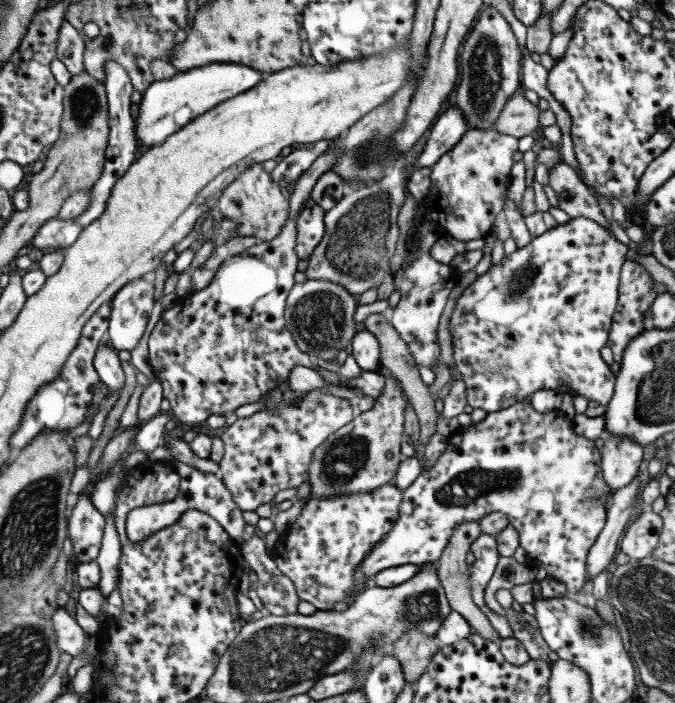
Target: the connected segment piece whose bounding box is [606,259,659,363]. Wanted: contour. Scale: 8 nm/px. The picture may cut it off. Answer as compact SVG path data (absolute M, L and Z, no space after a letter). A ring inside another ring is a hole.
M626 259L622 265L622 270L620 270L620 284L618 284L620 296L618 296L618 306L616 306L616 312L612 317L606 344L612 349L614 362L621 362L624 348L628 346L628 342L648 327L648 323L644 321L644 314L651 311L651 306L659 294L654 287L654 282L655 280L644 265L634 261L634 259Z

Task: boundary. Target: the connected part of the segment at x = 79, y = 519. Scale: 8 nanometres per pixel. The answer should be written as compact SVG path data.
M87 491L79 493L67 528L78 563L96 560L105 529L105 516L92 505L90 494Z

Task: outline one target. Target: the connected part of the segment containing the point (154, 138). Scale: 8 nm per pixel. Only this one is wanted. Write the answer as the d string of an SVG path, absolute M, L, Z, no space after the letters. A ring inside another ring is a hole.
M210 63L165 80L155 80L144 91L139 104L140 110L135 121L135 140L139 151L152 149L164 143L168 136L175 134L202 114L222 102L235 98L262 82L264 72L236 63Z

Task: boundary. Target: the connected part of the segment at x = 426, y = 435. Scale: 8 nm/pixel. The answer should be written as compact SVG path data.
M372 313L367 316L363 323L365 328L372 332L379 340L381 364L392 372L392 375L401 383L402 389L406 392L406 396L418 416L421 443L426 448L428 439L437 431L436 421L438 420L438 413L436 412L436 408L434 408L437 393L432 394L428 390L428 386L421 380L419 376L420 365L416 364L414 357L410 354L410 350L408 350L406 342L400 338L398 331L390 324L388 317L388 313Z

